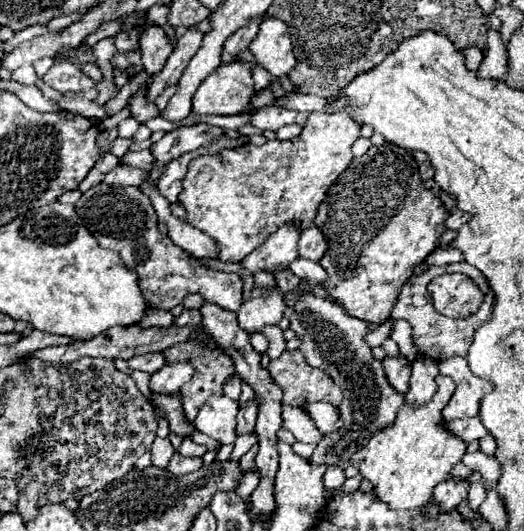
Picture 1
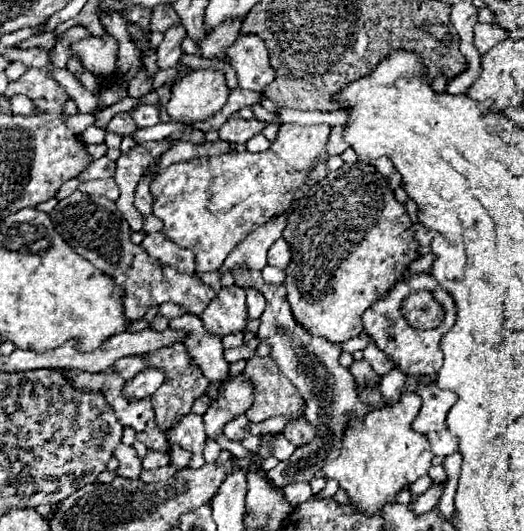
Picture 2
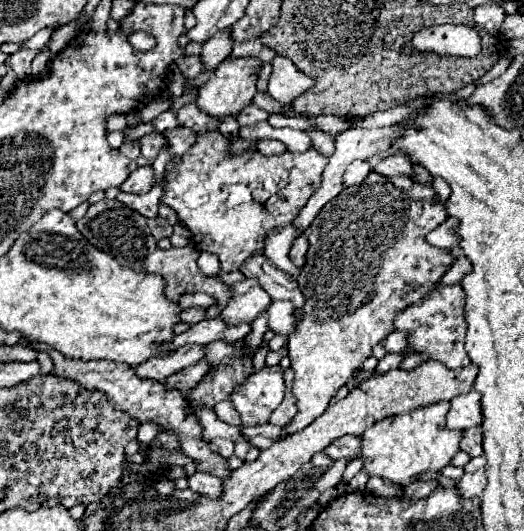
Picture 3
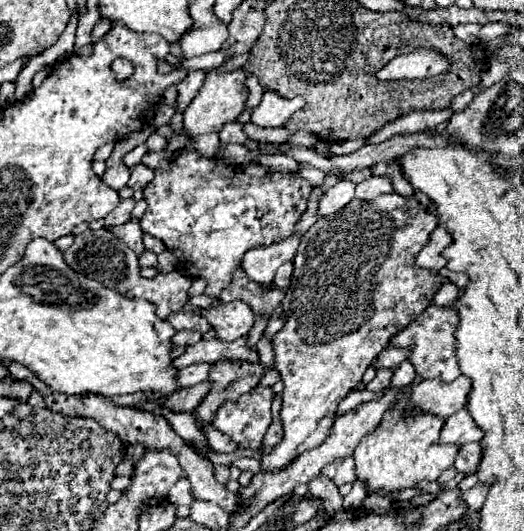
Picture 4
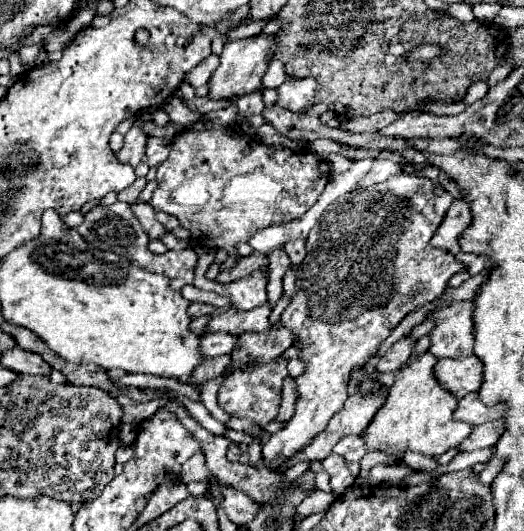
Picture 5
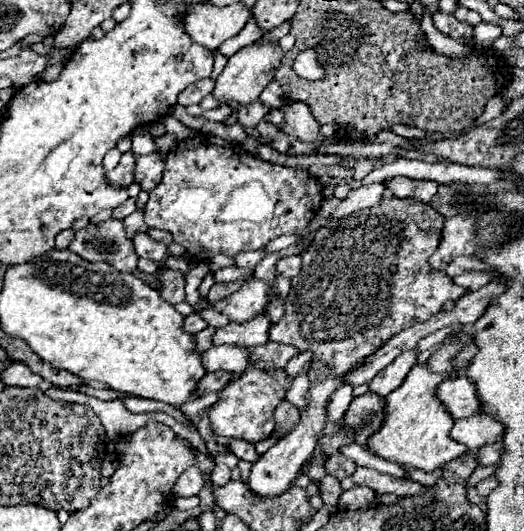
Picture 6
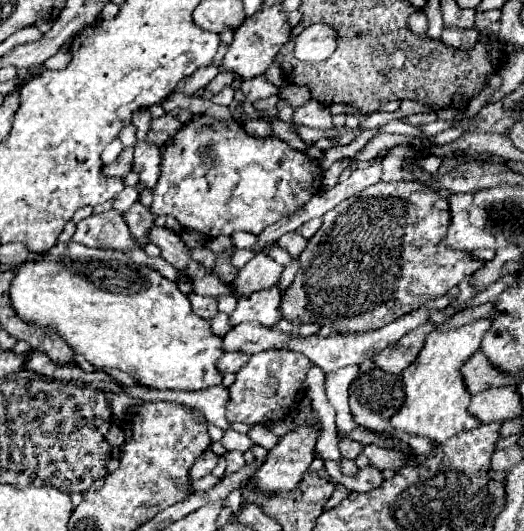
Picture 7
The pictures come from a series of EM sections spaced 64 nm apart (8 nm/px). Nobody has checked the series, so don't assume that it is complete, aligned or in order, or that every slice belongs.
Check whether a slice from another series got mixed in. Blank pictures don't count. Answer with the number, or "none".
none

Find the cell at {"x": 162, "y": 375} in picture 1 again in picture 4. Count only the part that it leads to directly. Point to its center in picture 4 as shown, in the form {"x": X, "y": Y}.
{"x": 186, "y": 400}

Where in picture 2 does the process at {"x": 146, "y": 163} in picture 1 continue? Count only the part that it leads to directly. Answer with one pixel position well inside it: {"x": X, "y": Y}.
{"x": 103, "y": 168}

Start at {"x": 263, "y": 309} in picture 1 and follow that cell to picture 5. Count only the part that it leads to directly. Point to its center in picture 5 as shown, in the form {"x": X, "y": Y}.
{"x": 248, "y": 293}

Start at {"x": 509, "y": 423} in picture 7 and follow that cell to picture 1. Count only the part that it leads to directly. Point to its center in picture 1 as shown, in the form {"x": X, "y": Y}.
{"x": 470, "y": 430}

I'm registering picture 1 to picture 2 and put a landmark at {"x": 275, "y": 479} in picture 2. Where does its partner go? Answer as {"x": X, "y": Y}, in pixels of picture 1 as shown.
{"x": 308, "y": 467}

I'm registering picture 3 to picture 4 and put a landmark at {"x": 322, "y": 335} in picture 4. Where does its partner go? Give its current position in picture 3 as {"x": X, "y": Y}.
{"x": 334, "y": 313}

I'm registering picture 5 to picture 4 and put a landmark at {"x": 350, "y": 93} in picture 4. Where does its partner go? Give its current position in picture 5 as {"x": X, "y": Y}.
{"x": 369, "y": 72}

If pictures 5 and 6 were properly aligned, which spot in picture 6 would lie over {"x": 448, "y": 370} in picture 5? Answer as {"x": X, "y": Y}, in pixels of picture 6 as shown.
{"x": 439, "y": 393}

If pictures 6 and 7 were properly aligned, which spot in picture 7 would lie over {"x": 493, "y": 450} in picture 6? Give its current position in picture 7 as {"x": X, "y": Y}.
{"x": 504, "y": 426}

